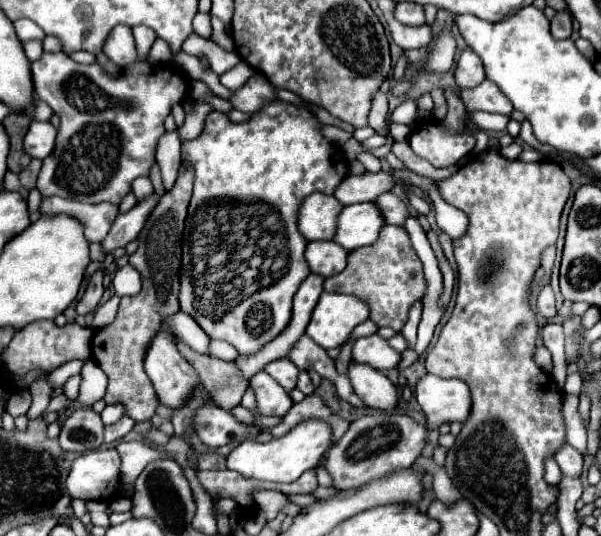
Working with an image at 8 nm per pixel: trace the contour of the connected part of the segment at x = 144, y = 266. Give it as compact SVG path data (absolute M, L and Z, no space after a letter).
M184 160L174 188L160 198L160 202L148 216L146 226L138 236L140 242L138 250L130 254L130 264L142 276L142 292L138 296L122 297L116 320L104 328L98 328L92 336L92 356L108 376L108 388L104 396L106 404L122 404L124 412L136 422L148 420L158 406L158 398L152 380L144 372L142 358L146 354L152 336L158 330L164 330L162 318L180 310L178 306L178 288L180 288L178 270L180 270L180 256L182 256L180 238L184 230L186 210L192 196L194 178L194 166L188 160Z

